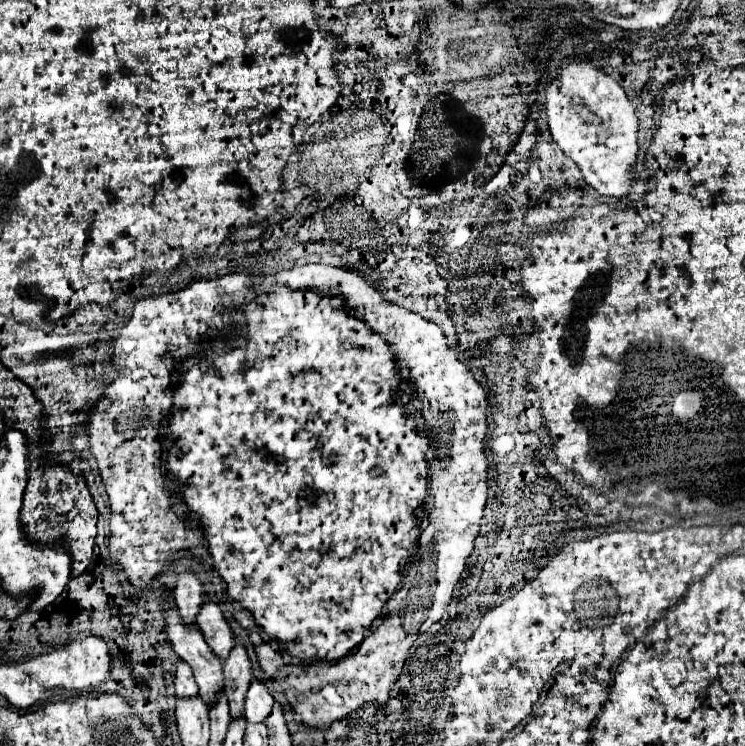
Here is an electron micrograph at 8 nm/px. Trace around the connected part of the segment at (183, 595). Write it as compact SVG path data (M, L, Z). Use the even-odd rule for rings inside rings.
M187 570L187 572L179 574L177 586L173 590L173 598L175 598L175 604L181 612L183 622L193 624L195 616L199 612L199 606L203 602L203 584L199 582L195 572Z

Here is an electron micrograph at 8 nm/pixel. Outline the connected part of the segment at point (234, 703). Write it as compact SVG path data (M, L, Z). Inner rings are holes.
M235 640L235 646L229 652L229 658L223 662L223 676L225 676L225 696L229 700L231 716L237 718L243 714L245 692L253 678L247 650L243 644L239 644L239 640Z

